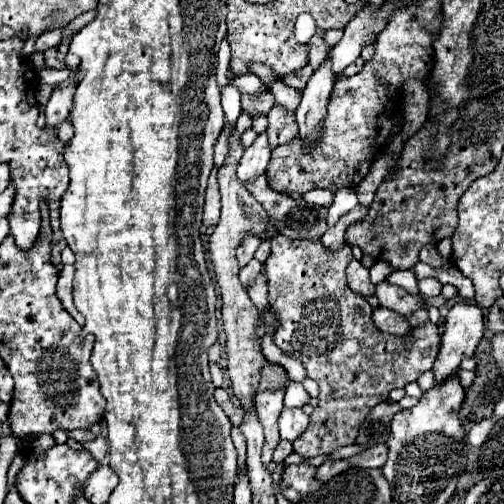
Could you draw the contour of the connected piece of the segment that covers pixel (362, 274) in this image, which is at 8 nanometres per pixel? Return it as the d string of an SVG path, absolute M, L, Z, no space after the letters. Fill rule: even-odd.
M354 259L346 271L346 277L348 277L348 285L352 291L360 293L360 295L372 295L374 293L374 285L370 281L370 275L368 275L368 269L362 267L362 263L358 259Z

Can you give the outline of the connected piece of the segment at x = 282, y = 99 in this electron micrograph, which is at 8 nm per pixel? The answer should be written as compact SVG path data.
M268 77L266 83L268 83L270 91L274 93L278 105L282 105L282 107L288 109L288 111L296 111L298 103L300 103L300 99L302 99L302 93L300 93L298 89L288 87L288 85L284 85L282 81L274 81L272 77Z

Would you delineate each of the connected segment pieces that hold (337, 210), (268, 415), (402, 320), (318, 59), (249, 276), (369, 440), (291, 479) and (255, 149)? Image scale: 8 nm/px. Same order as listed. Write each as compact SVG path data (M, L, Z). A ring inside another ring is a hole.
M344 187L344 189L338 189L334 193L334 203L330 205L328 209L328 217L326 217L326 223L328 227L334 227L338 223L338 219L348 213L350 209L354 209L358 205L358 199L356 199L356 193L354 189L350 187Z
M266 389L266 391L258 391L254 397L258 419L264 427L264 437L266 437L264 453L262 453L264 465L268 465L272 461L272 453L274 453L276 445L280 443L278 417L284 407L284 393L286 393L284 389Z
M376 307L372 311L372 321L384 333L394 333L394 335L402 335L402 337L410 333L410 323L406 321L406 317L398 315L396 311L386 309L386 307Z
M318 29L316 31L316 35L310 39L310 43L308 43L308 65L312 67L312 69L316 69L322 61L324 61L324 57L328 55L328 49L330 49L330 45L324 41L324 35L326 31L322 31L322 29Z
M252 259L248 265L244 265L244 267L240 269L240 281L242 281L244 285L248 285L248 281L252 281L260 271L262 271L262 263L256 261L256 259Z
M384 401L384 403L376 405L364 419L364 425L360 425L360 429L358 429L356 445L362 445L364 449L368 449L378 443L386 443L388 435L390 435L392 417L400 411L402 411L402 407L394 401L388 401L388 403Z
M288 465L282 477L282 493L288 501L300 501L308 493L320 487L320 481L314 479L316 467L312 465Z
M262 131L262 133L258 133L256 141L242 155L240 165L238 165L238 179L242 183L246 183L250 177L262 175L268 161L270 161L270 143L268 143L266 131Z

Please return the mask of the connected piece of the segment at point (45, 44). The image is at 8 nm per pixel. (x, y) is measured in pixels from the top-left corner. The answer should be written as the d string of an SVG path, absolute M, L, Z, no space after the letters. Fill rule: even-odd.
M52 29L52 31L42 33L42 35L38 37L38 41L36 41L34 49L36 49L36 51L46 51L46 49L58 47L58 45L60 45L60 41L62 41L62 35L64 35L64 31L62 31L62 29Z

